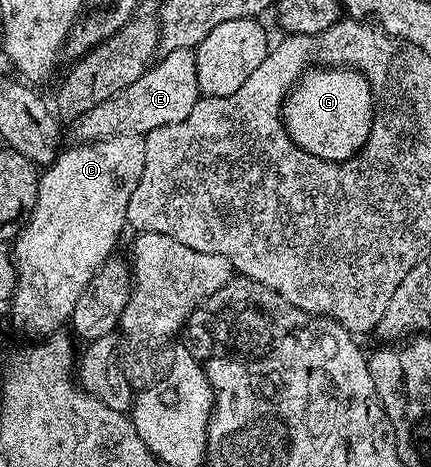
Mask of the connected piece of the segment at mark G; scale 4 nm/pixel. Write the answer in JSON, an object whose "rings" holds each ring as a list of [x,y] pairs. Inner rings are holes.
{"rings":[[[312,67],[284,101],[284,130],[300,149],[323,161],[346,161],[368,142],[376,103],[364,74],[355,67]]]}

